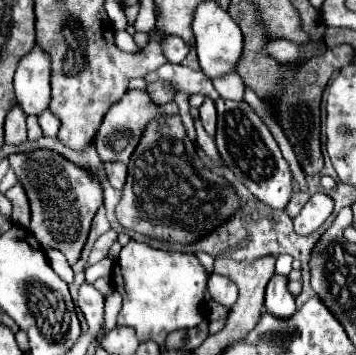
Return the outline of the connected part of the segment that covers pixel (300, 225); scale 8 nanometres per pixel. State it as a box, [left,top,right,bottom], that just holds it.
[294,194,334,236]

